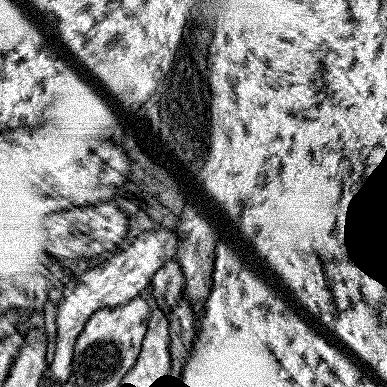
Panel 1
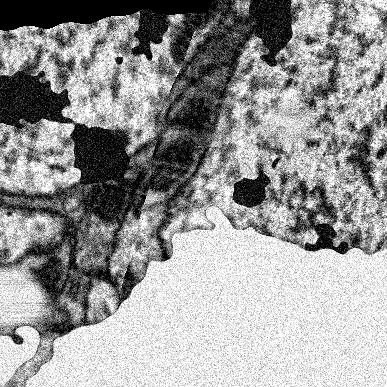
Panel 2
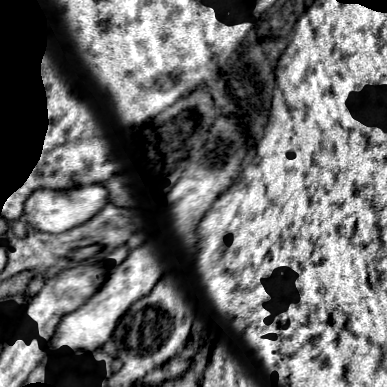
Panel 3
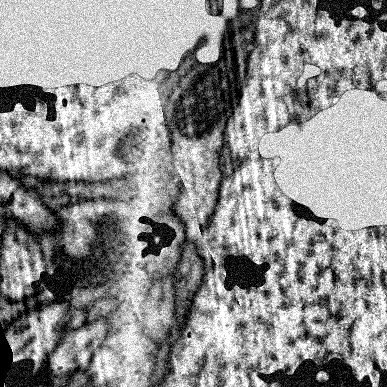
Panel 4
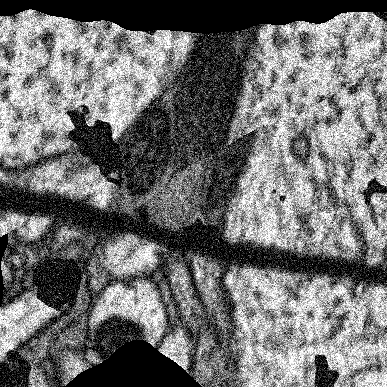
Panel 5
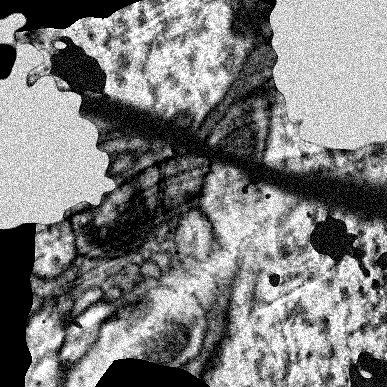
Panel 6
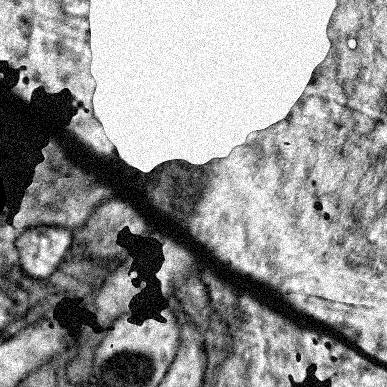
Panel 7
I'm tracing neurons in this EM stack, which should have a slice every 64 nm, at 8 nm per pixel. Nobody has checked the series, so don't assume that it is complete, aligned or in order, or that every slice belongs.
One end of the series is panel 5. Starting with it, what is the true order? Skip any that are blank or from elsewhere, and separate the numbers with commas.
5, 7, 1, 3, 2, 6, 4

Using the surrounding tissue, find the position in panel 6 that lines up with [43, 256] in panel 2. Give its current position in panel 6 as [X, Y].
[129, 200]

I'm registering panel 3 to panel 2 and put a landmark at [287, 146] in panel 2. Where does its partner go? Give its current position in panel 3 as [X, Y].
[343, 136]

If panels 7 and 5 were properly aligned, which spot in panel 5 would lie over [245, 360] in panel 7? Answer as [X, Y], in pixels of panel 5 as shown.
[233, 353]

